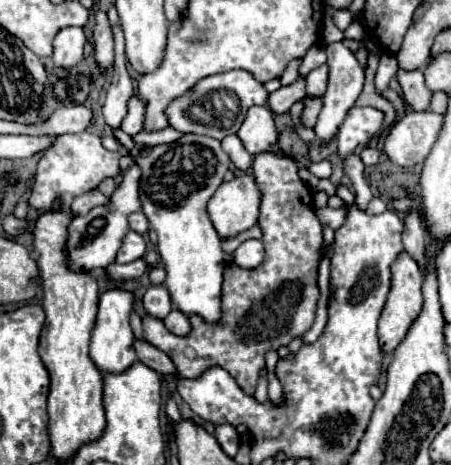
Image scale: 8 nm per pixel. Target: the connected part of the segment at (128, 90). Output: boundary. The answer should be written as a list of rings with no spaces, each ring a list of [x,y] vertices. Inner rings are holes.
[[[114,27],[114,39],[116,39],[114,79],[106,93],[106,101],[102,105],[102,115],[110,129],[120,129],[120,123],[128,113],[128,101],[136,95],[136,89],[134,89],[132,77],[128,75],[126,65],[124,65],[124,33],[120,27]]]

